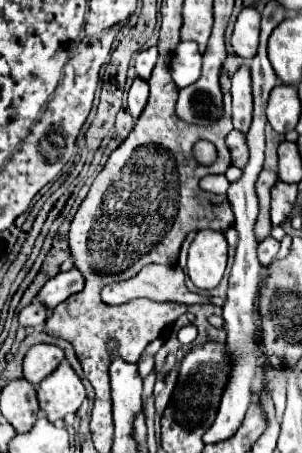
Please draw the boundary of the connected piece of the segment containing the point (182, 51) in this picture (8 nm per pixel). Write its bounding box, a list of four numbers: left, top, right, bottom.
[171,41,201,87]

